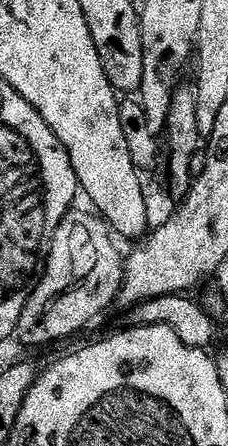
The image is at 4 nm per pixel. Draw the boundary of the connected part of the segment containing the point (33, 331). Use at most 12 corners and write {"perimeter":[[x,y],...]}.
{"perimeter":[[67,213],[17,327],[34,345],[92,324],[122,291],[101,216]]}

